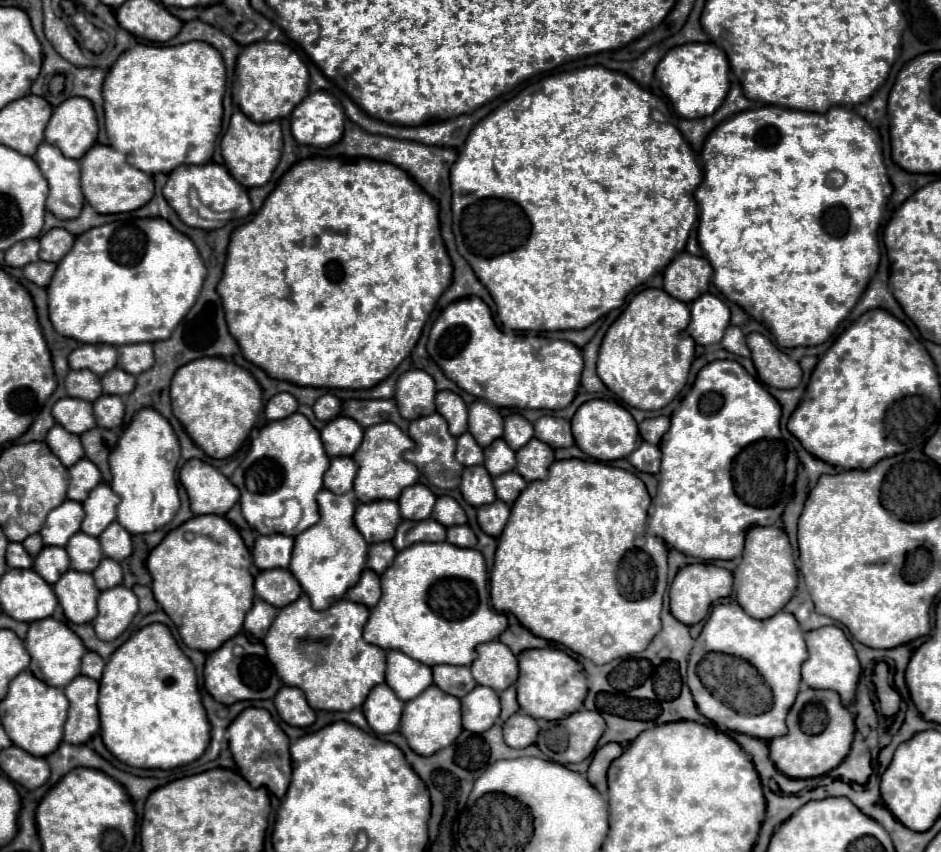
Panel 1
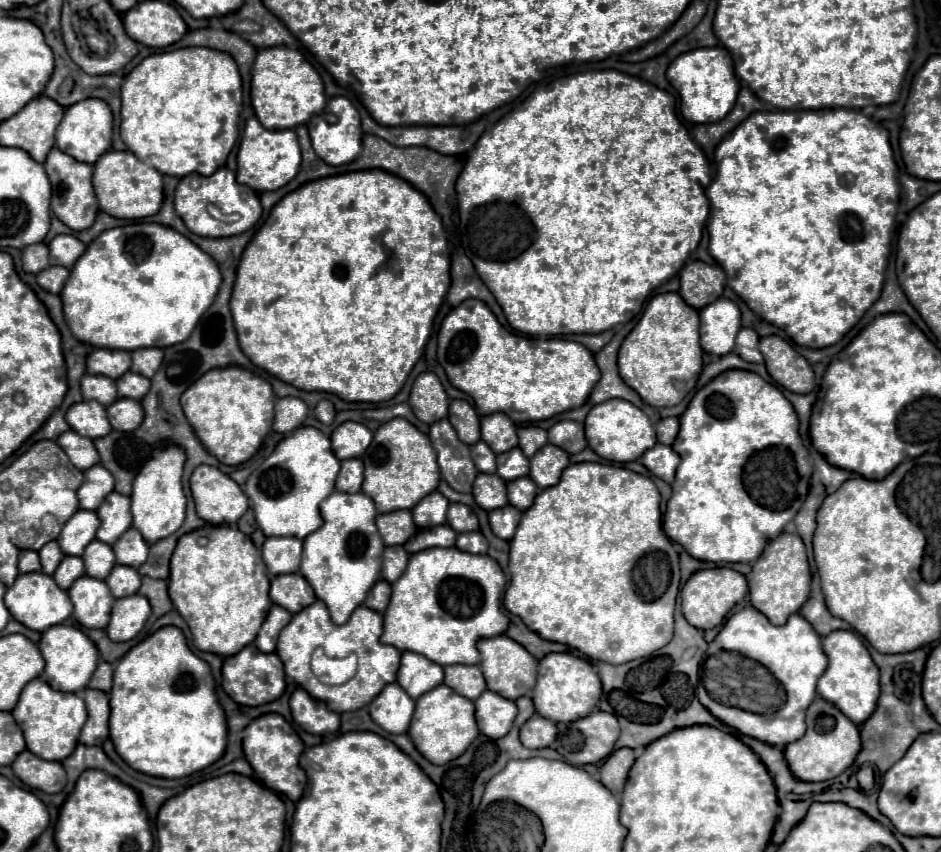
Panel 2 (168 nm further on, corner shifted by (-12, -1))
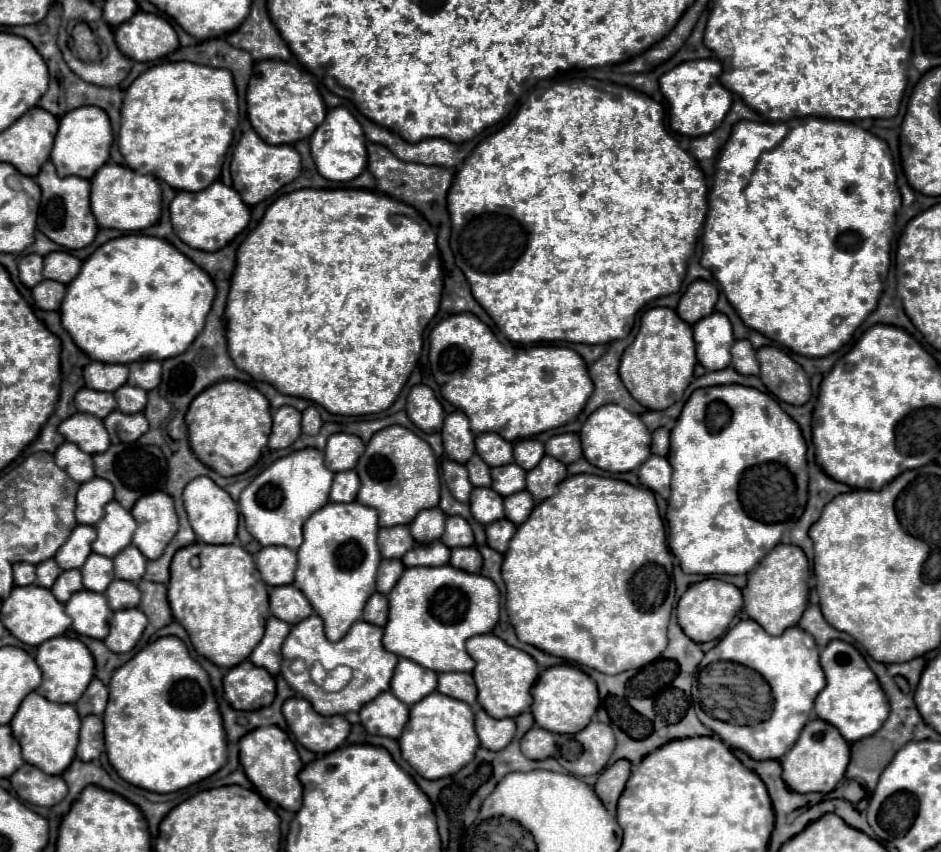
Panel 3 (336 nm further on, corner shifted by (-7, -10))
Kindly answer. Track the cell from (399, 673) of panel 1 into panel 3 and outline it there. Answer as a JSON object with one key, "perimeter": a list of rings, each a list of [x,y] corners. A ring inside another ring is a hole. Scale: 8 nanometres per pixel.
{"perimeter":[[[399,659],[395,675],[391,679],[391,693],[399,697],[405,705],[413,705],[437,689],[437,673],[415,665],[415,661]]]}

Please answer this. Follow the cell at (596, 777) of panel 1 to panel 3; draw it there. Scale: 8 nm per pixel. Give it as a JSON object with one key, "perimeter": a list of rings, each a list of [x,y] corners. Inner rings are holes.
{"perimeter":[[[615,761],[611,767],[607,767],[597,783],[595,783],[595,793],[597,797],[603,801],[603,805],[607,807],[607,811],[611,815],[615,815],[615,807],[617,807],[617,801],[619,801],[619,795],[623,793],[625,789],[625,783],[629,779],[629,767],[631,763],[629,761]]]}

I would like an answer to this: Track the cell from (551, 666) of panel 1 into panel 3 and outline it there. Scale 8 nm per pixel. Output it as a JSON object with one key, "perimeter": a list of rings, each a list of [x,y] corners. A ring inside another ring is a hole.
{"perimeter":[[[557,665],[541,671],[539,681],[531,689],[533,705],[531,713],[535,717],[537,727],[547,729],[551,733],[579,733],[585,729],[599,707],[599,693],[595,681],[573,665]]]}

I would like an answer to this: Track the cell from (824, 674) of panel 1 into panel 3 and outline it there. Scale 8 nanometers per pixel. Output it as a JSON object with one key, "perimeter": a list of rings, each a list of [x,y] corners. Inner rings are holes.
{"perimeter":[[[831,641],[821,651],[821,669],[825,673],[827,685],[815,699],[815,715],[823,721],[831,721],[831,725],[835,725],[849,743],[879,731],[889,715],[889,697],[883,693],[883,687],[863,655],[845,641]]]}

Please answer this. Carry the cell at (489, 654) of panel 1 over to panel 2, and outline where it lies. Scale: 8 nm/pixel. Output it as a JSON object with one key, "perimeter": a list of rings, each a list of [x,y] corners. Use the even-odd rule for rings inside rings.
{"perimeter":[[[506,634],[494,636],[494,638],[484,638],[478,642],[478,650],[482,654],[482,674],[486,678],[486,686],[492,692],[498,692],[500,696],[508,700],[516,700],[532,690],[536,684],[536,664],[538,660],[518,642],[508,638]]]}

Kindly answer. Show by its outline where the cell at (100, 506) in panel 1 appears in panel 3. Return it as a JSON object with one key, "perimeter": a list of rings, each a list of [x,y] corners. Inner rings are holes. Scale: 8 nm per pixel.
{"perimeter":[[[111,501],[105,507],[105,517],[95,525],[95,529],[97,539],[93,543],[93,551],[113,559],[127,545],[131,545],[131,537],[135,533],[135,519],[117,501]]]}

